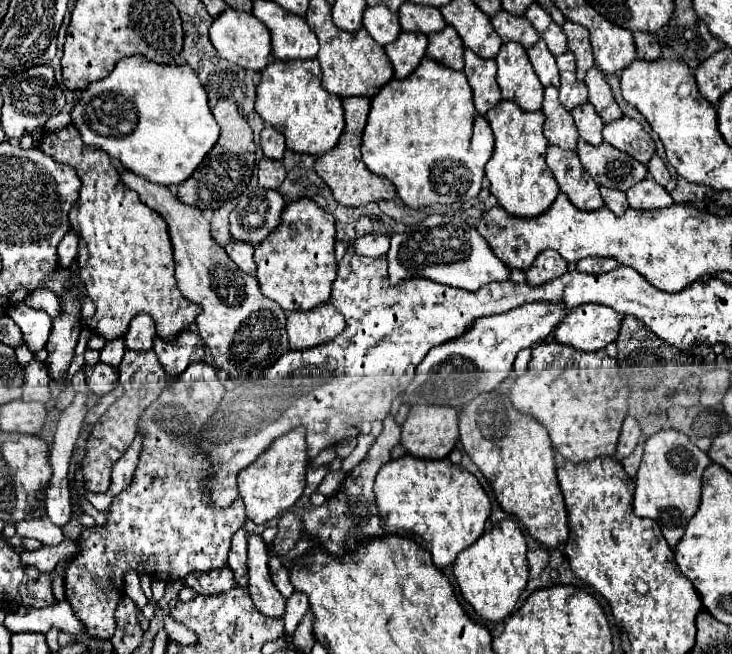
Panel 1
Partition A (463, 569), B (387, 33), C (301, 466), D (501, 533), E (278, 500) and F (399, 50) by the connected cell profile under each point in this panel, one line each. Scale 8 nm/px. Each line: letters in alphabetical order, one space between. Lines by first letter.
A D
B
C E
F

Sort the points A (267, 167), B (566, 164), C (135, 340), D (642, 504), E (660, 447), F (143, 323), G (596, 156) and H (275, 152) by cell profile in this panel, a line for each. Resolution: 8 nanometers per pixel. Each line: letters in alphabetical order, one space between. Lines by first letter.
A
B
C F
D E
G
H

